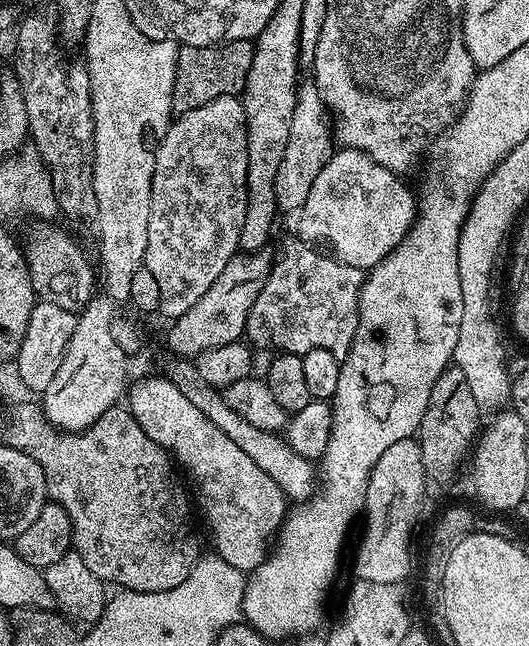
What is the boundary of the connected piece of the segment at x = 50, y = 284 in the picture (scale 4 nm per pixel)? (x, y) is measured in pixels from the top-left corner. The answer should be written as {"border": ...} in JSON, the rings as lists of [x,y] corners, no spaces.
{"border":[[[48,222],[41,223],[39,227],[40,229],[33,234],[28,248],[26,244],[28,272],[32,275],[32,285],[37,297],[46,302],[54,302],[54,306],[62,306],[64,310],[79,314],[92,301],[97,291],[98,276],[94,271],[93,261],[91,264],[87,254],[76,245],[75,238],[67,236],[62,229],[52,228],[56,226]]]}

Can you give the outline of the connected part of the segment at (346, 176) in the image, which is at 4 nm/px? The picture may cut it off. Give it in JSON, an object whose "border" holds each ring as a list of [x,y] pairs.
{"border":[[[341,147],[339,151],[333,151],[318,171],[298,216],[316,220],[317,238],[332,244],[331,251],[337,257],[355,258],[365,269],[371,270],[412,229],[418,196],[413,189],[411,192],[404,188],[400,181],[403,179],[398,178],[397,173],[374,162],[374,158],[362,150]]]}

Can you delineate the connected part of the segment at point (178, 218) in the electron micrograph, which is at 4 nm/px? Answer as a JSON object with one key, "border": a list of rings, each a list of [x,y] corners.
{"border":[[[223,96],[198,110],[177,115],[168,133],[156,146],[152,197],[150,198],[150,230],[146,230],[144,267],[157,279],[159,315],[174,322],[202,298],[222,270],[240,248],[242,222],[246,218],[248,187],[248,135],[244,125],[244,106],[236,96]]]}

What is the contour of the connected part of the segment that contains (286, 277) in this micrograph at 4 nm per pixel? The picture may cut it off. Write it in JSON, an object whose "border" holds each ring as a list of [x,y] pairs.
{"border":[[[288,240],[281,246],[280,253],[271,261],[268,281],[262,286],[258,298],[254,298],[254,306],[250,306],[248,320],[244,323],[244,336],[249,345],[259,349],[273,344],[277,353],[292,352],[296,356],[305,356],[310,350],[330,350],[330,354],[341,362],[347,358],[358,330],[360,288],[364,285],[366,272],[355,263],[327,255],[323,256],[318,249],[300,240]]]}

